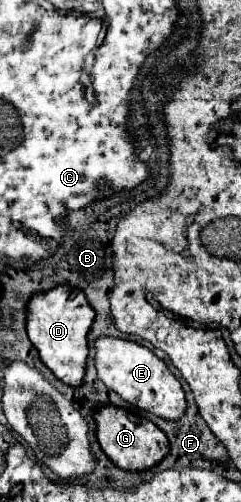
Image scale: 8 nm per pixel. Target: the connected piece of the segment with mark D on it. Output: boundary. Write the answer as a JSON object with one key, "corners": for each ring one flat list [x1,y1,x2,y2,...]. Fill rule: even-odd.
{"corners":[[54,288,50,292,32,296,28,304,28,338,38,350,40,360,58,380,68,386,80,386,86,374,88,358,88,330,94,320,94,310,88,304,84,292,76,288]]}

